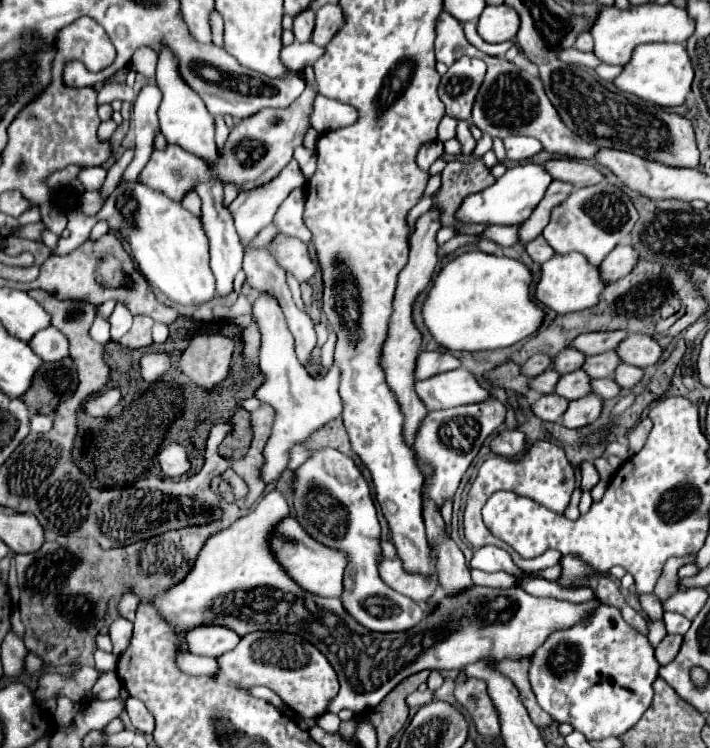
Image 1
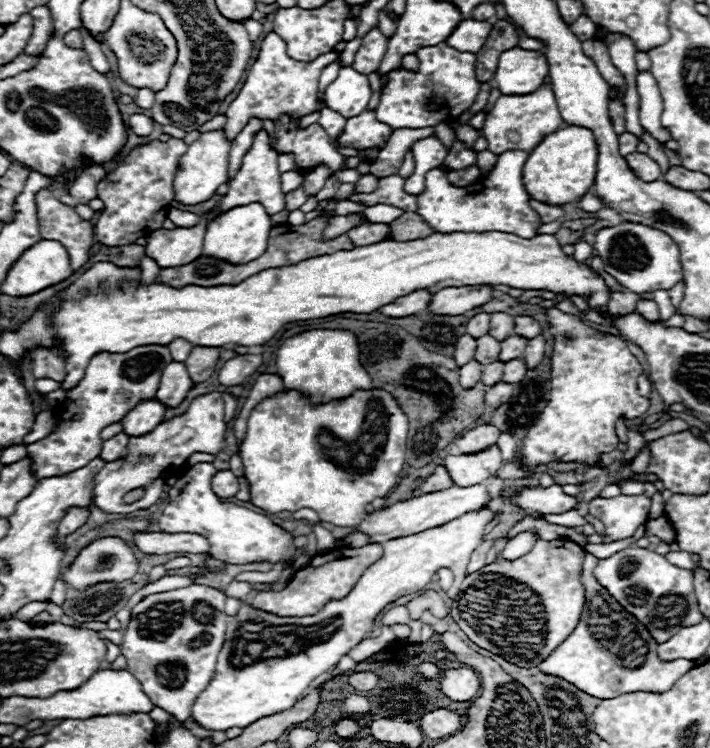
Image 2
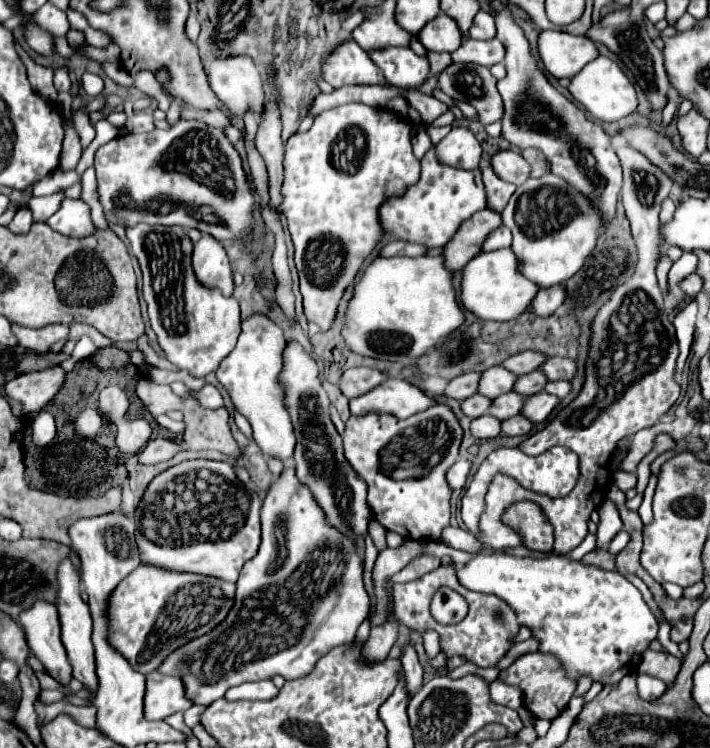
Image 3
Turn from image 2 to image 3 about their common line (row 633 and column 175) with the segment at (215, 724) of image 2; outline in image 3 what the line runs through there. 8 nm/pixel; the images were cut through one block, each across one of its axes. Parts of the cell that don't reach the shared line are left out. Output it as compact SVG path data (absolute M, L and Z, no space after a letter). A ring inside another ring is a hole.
M136 224L134 228L126 228L126 236L130 240L130 252L138 258L142 274L144 274L144 300L148 304L148 316L152 330L158 336L158 344L164 350L166 358L178 368L186 370L194 378L206 378L216 372L218 364L234 350L236 338L240 334L240 308L234 298L224 298L220 292L204 288L192 276L190 256L192 256L192 240L180 226L148 226Z

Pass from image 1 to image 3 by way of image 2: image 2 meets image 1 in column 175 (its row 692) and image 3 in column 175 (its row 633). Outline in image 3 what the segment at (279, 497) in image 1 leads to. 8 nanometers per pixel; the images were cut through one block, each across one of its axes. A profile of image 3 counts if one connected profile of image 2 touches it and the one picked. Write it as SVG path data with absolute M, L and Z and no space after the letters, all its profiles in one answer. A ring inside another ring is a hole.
M140 564L108 596L108 644L120 652L140 674L150 674L160 660L188 640L210 632L232 608L234 584L218 578L168 572Z

